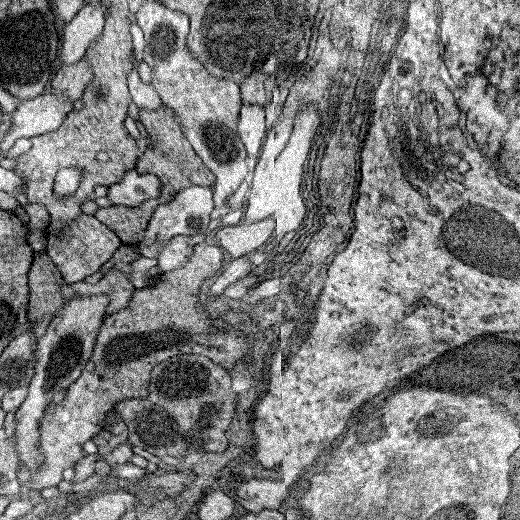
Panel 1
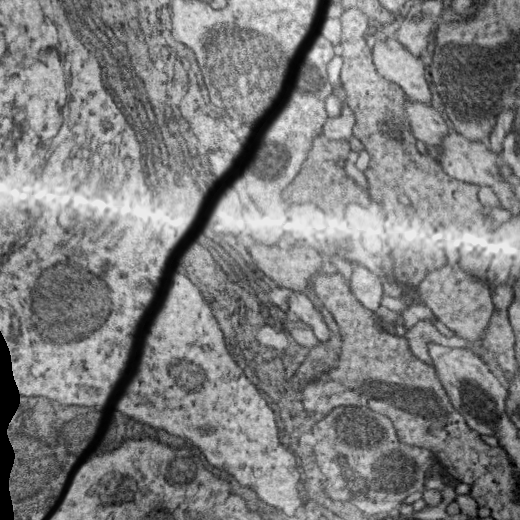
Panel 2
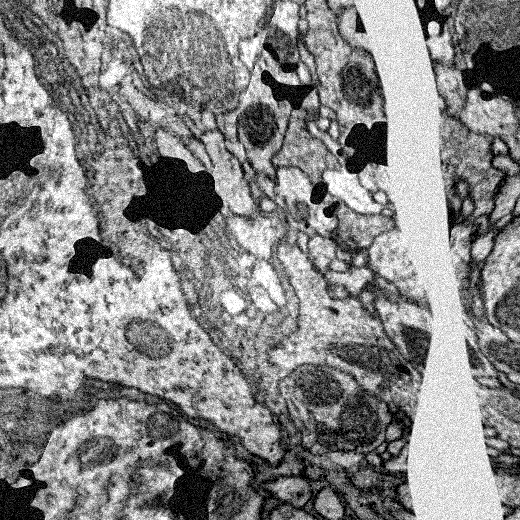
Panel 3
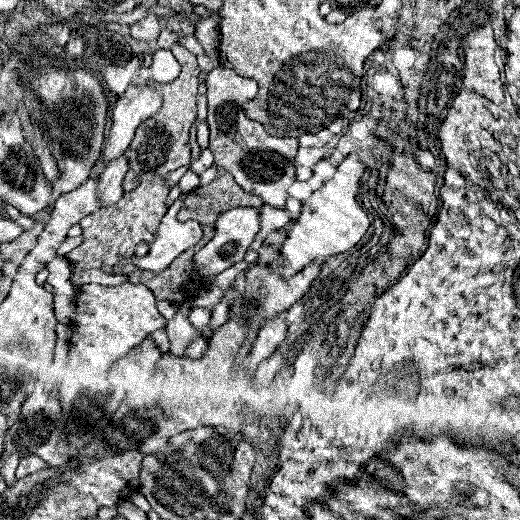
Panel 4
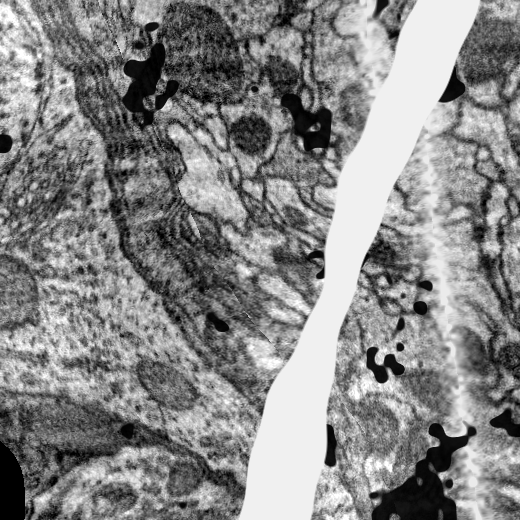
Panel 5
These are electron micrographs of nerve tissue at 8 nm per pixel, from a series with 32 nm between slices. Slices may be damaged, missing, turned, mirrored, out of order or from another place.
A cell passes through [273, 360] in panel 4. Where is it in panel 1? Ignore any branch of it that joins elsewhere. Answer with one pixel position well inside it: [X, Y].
[237, 289]

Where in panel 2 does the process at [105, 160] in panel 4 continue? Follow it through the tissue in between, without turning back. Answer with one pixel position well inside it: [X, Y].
[394, 61]

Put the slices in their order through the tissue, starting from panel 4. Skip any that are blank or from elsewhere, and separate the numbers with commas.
4, 5, 3, 2, 1

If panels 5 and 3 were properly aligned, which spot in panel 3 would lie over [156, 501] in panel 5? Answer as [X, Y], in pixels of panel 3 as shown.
[137, 447]

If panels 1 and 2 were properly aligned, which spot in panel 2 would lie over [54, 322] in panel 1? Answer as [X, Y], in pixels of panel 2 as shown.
[490, 376]

